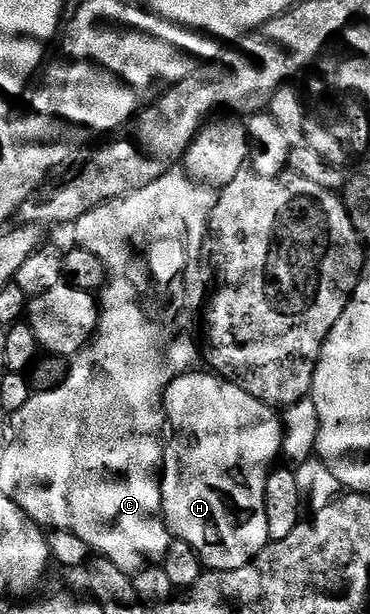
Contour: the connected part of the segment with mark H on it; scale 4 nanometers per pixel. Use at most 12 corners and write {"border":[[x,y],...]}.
{"border":[[212,372],[165,389],[161,517],[209,570],[269,545],[274,407]]}

